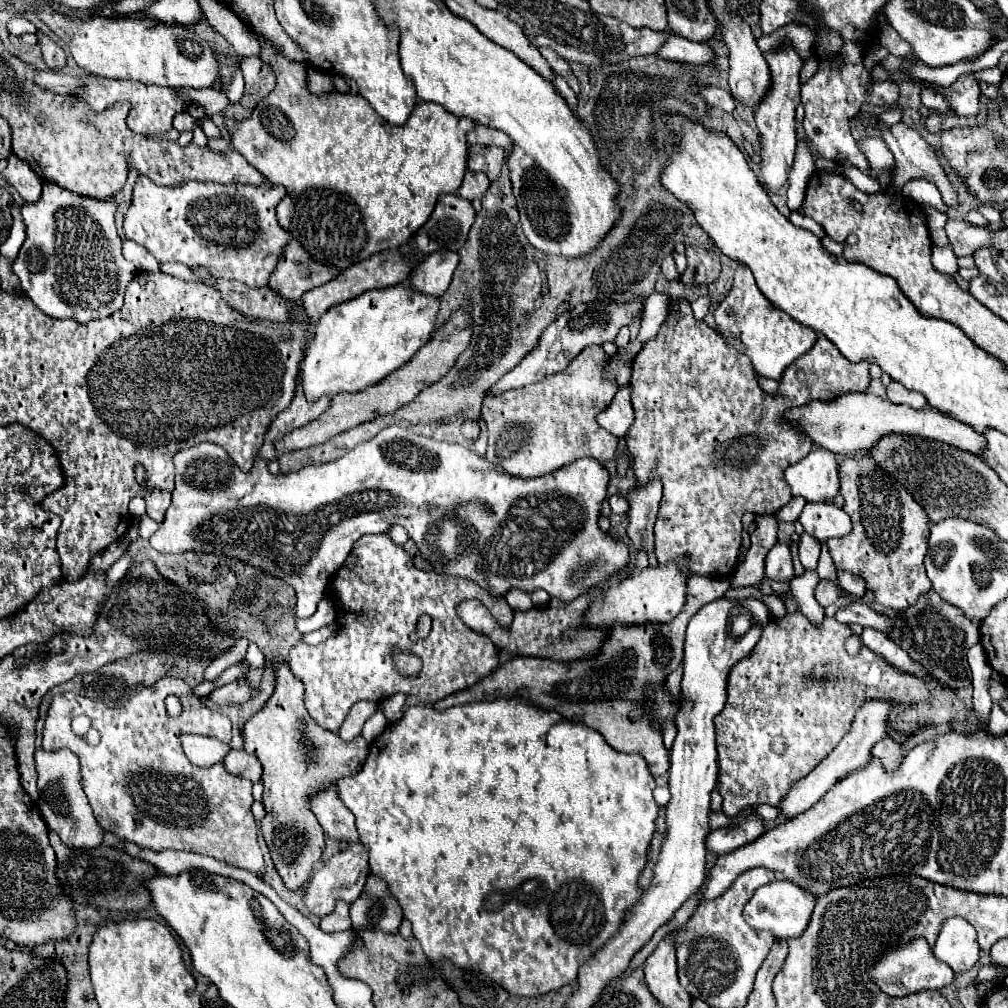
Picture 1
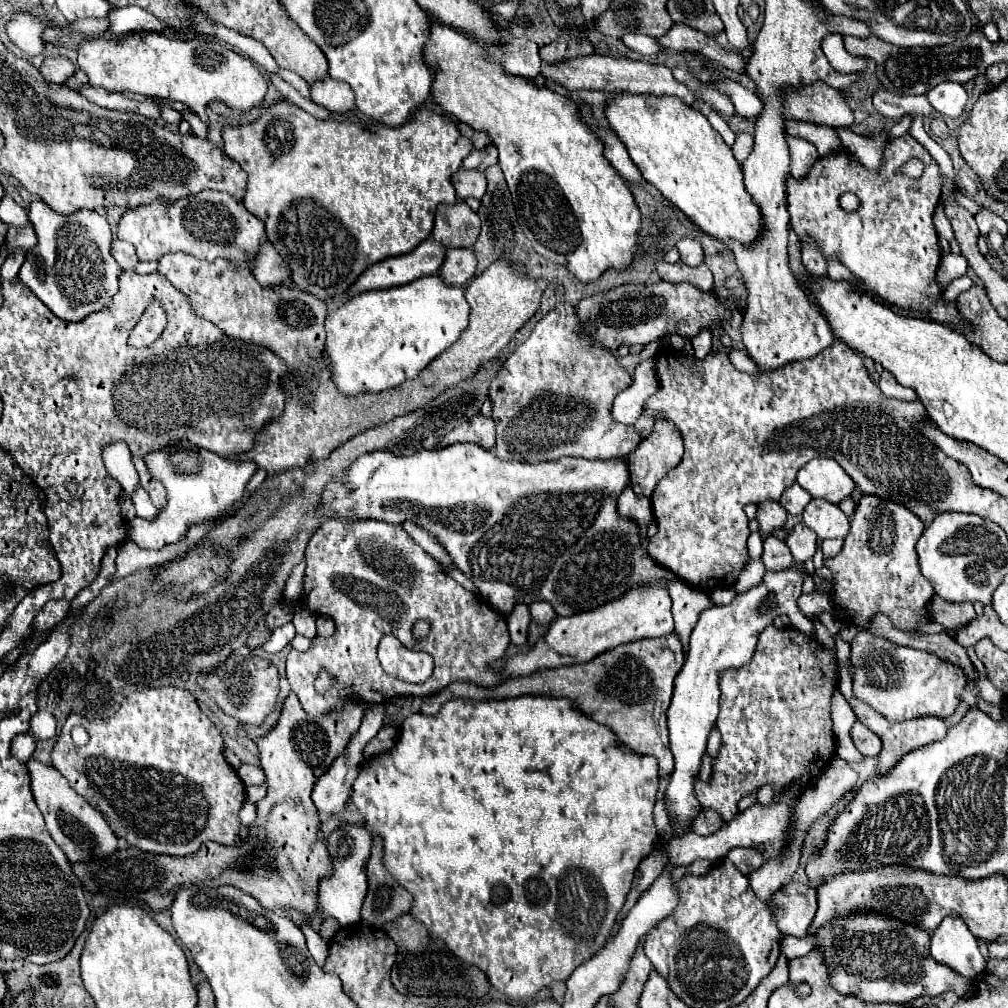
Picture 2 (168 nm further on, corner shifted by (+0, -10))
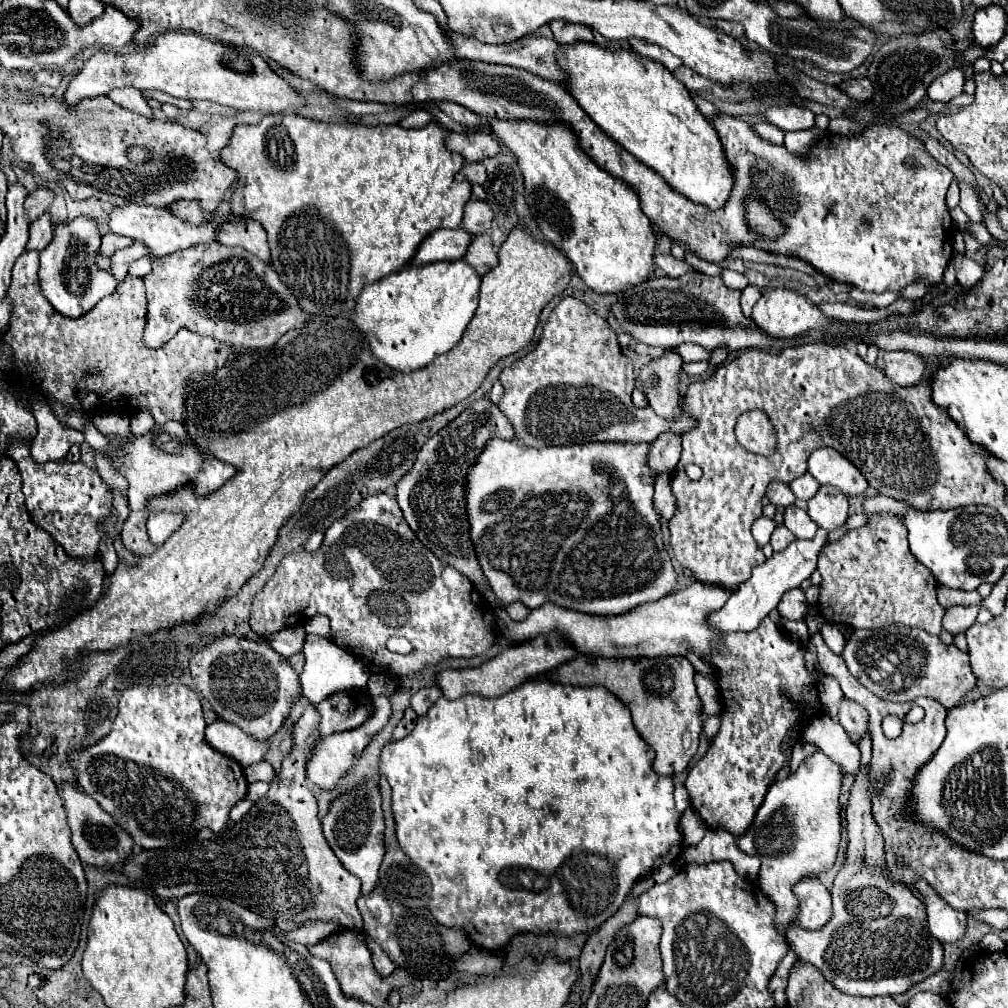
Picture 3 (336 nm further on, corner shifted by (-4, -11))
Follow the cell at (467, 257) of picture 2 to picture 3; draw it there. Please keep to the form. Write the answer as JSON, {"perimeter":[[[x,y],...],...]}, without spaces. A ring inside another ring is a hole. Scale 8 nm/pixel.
{"perimeter":[[[478,235],[468,245],[468,251],[464,255],[464,261],[478,271],[478,275],[486,275],[498,265],[496,251],[492,247],[492,241],[488,235]]]}

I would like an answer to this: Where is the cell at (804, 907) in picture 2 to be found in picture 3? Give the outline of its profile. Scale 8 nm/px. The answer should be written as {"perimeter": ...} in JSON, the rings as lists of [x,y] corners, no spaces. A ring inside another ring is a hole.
{"perimeter":[[[808,877],[796,885],[796,895],[800,903],[800,913],[794,919],[794,925],[816,931],[828,923],[832,917],[832,897],[830,891],[816,879]]]}

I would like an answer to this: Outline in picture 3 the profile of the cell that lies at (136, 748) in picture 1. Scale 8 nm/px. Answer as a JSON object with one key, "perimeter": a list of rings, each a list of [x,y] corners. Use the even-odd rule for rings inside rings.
{"perimeter":[[[134,685],[130,689],[126,689],[122,693],[122,697],[119,699],[118,717],[112,725],[112,731],[98,743],[86,747],[86,749],[78,749],[78,751],[70,751],[70,767],[74,769],[76,773],[76,783],[78,787],[88,793],[92,799],[96,799],[102,809],[110,815],[116,813],[116,823],[134,839],[134,843],[142,849],[158,849],[158,847],[174,847],[178,843],[184,843],[188,841],[190,837],[194,837],[202,827],[208,827],[212,829],[214,833],[220,833],[224,831],[228,825],[230,825],[230,809],[240,803],[240,800],[246,797],[246,791],[248,791],[248,783],[246,783],[246,777],[241,765],[238,765],[234,759],[214,751],[206,739],[204,739],[204,731],[206,731],[206,721],[204,721],[204,715],[202,715],[202,707],[200,707],[200,699],[198,695],[186,687],[186,685],[166,685],[166,687],[148,687],[148,685]]]}

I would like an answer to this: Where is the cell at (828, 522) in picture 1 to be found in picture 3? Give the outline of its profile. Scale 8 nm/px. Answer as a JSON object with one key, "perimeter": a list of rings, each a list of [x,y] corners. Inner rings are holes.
{"perimeter":[[[824,485],[808,501],[808,515],[818,527],[826,529],[828,533],[836,531],[848,519],[848,499],[836,487]]]}

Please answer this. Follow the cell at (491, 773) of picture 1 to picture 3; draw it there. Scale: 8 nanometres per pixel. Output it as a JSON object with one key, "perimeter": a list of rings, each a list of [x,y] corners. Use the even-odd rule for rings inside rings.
{"perimeter":[[[544,677],[540,679],[530,679],[526,681],[524,685],[520,685],[518,689],[502,695],[502,697],[494,697],[494,699],[488,699],[488,697],[478,697],[478,695],[464,695],[460,699],[446,699],[446,697],[440,697],[438,703],[434,703],[430,707],[430,711],[426,715],[420,715],[416,719],[416,725],[414,725],[414,731],[400,739],[400,741],[394,741],[394,743],[388,743],[384,745],[382,753],[380,753],[380,765],[378,765],[378,775],[384,775],[386,781],[390,783],[392,787],[392,811],[394,811],[394,821],[396,821],[396,839],[398,839],[398,845],[402,845],[402,851],[406,851],[406,855],[416,863],[416,867],[420,867],[426,877],[430,879],[432,883],[432,897],[428,901],[428,911],[434,915],[434,919],[450,929],[460,929],[468,935],[470,943],[480,947],[480,949],[488,949],[488,951],[498,951],[502,947],[508,945],[508,941],[520,933],[534,933],[534,935],[566,935],[566,937],[574,937],[578,933],[584,933],[586,937],[592,935],[598,927],[602,927],[602,923],[606,923],[624,903],[628,891],[632,889],[632,885],[646,873],[652,873],[656,871],[658,867],[662,865],[668,865],[672,863],[678,855],[680,855],[680,849],[682,849],[682,835],[680,835],[680,829],[678,829],[678,821],[680,821],[680,813],[676,811],[674,807],[674,797],[672,797],[672,791],[674,791],[674,783],[670,777],[662,777],[654,771],[652,767],[652,761],[654,761],[654,751],[644,743],[642,737],[638,737],[636,729],[632,727],[632,717],[630,717],[630,711],[618,703],[618,699],[614,695],[610,695],[604,687],[572,687],[572,685],[554,685],[550,681],[546,681]]]}

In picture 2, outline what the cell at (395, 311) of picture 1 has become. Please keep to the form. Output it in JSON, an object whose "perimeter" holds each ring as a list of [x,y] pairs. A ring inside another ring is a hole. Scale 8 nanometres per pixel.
{"perimeter":[[[430,274],[386,290],[368,290],[348,298],[336,310],[328,312],[326,318],[326,350],[334,384],[342,394],[356,396],[360,392],[382,392],[408,378],[416,378],[420,370],[460,338],[462,330],[468,326],[468,310],[470,306],[464,298],[464,288],[446,284],[440,274]]]}

